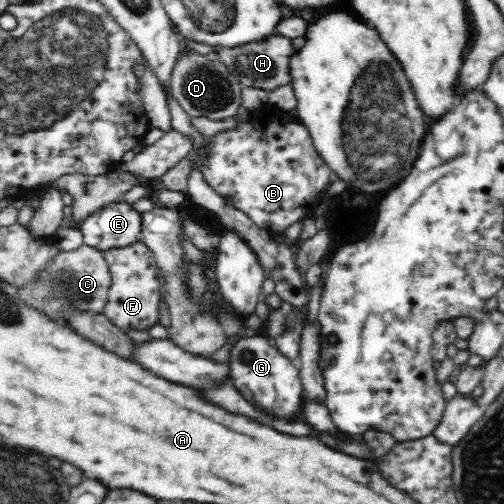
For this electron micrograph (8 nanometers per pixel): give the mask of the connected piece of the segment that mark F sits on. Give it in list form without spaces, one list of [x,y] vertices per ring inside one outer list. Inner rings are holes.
[[[141,239],[124,248],[115,248],[103,251],[112,276],[108,298],[103,310],[118,327],[126,332],[128,329],[147,330],[152,325],[159,323],[158,310],[160,304],[160,269],[155,262],[153,252]]]

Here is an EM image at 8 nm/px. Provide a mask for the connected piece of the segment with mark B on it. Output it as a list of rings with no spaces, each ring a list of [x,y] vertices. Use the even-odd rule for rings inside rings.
[[[236,114],[236,116],[238,117],[238,122],[234,129],[220,131],[220,133],[217,133],[214,137],[207,139],[209,152],[207,153],[206,159],[200,165],[200,172],[208,185],[214,188],[219,196],[222,196],[225,201],[229,197],[232,199],[231,207],[244,212],[248,215],[249,220],[254,222],[254,224],[257,224],[260,228],[269,231],[272,236],[280,236],[286,228],[288,228],[291,224],[294,224],[296,221],[312,217],[314,214],[312,213],[312,208],[318,205],[321,196],[326,193],[328,186],[334,178],[331,168],[328,167],[323,158],[318,155],[317,149],[313,146],[313,140],[311,139],[309,130],[298,121],[290,120],[290,122],[284,123],[270,122],[270,124],[266,124],[266,132],[264,132],[264,128],[256,128],[256,124],[254,124],[254,122],[248,122],[248,120],[246,120],[246,122],[242,122],[242,124],[239,124],[239,120],[241,118],[239,118],[239,114]]]

